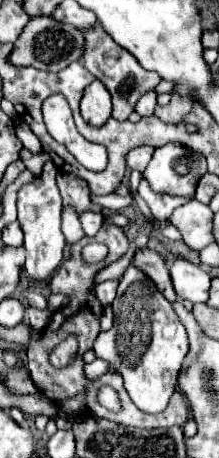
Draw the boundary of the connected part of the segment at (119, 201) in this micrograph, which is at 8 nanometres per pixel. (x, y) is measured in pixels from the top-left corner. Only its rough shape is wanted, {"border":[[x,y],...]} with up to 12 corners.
{"border":[[119,194],[109,196],[91,196],[93,202],[121,212],[133,200]]}

